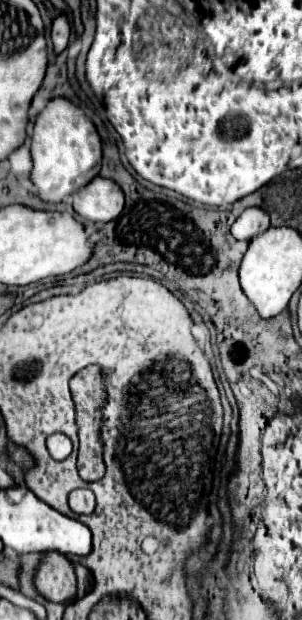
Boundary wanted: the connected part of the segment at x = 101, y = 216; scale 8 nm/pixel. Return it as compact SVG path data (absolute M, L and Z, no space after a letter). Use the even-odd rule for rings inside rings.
M100 176L78 190L78 194L74 194L72 198L74 212L92 222L110 222L118 218L124 208L124 194L118 184Z

